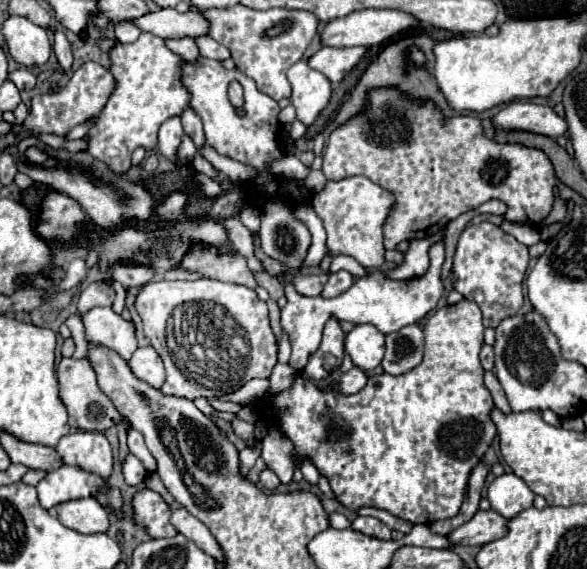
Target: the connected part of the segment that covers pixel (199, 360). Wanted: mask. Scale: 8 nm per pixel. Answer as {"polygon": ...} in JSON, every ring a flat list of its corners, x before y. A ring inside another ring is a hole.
{"polygon":[[178,280,178,282,150,282,140,288,136,296,136,310,144,322,144,332,150,338,152,346,160,354,166,366,166,382,162,392,172,396,182,396,188,400,206,396,214,398,226,392,238,390,252,378,268,378,276,364,276,336,270,328,268,306,262,302,252,288,220,282,220,280],[190,342,194,352,188,352,184,344]]}

